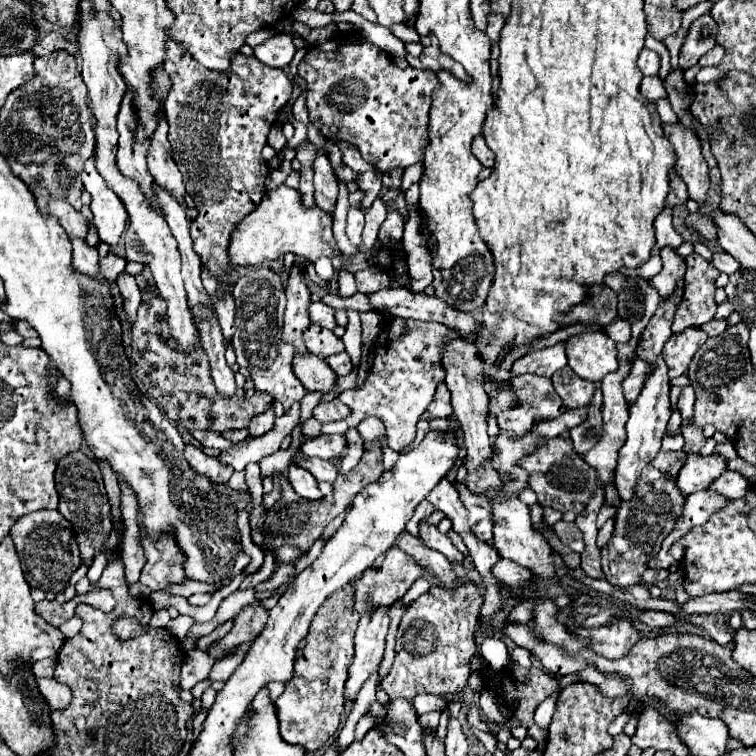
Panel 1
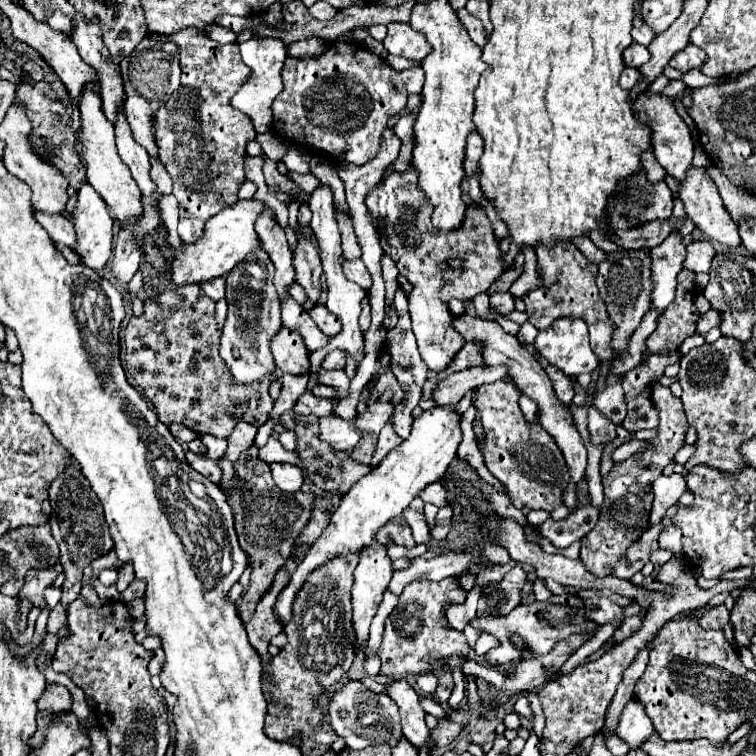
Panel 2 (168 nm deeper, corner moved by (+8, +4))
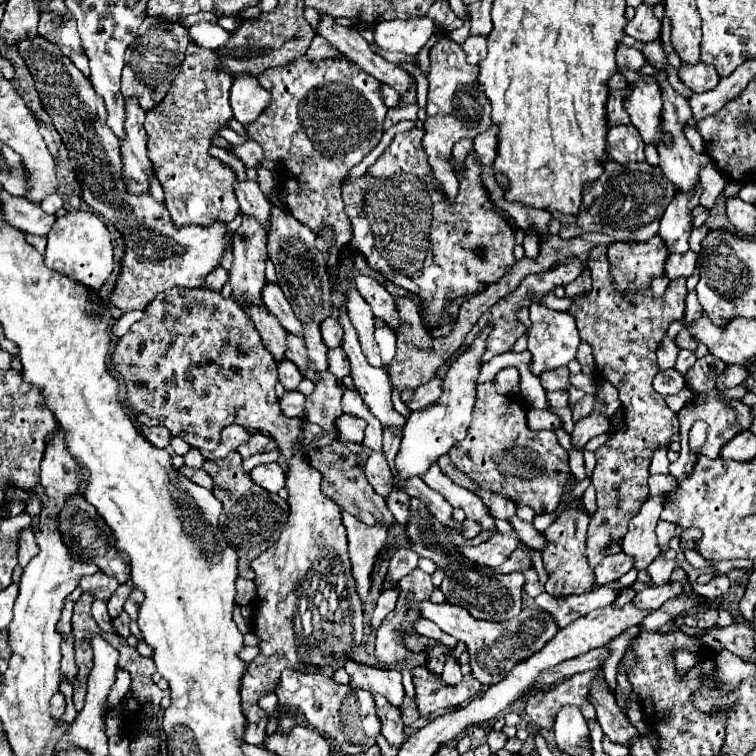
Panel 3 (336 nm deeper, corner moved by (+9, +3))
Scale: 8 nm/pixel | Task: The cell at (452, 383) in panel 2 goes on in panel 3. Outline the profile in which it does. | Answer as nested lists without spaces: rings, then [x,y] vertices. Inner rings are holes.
[[[434,377],[432,381],[420,385],[416,391],[414,391],[414,399],[408,403],[408,407],[412,411],[418,411],[418,409],[424,409],[426,405],[432,405],[438,401],[438,397],[442,395],[442,379]]]

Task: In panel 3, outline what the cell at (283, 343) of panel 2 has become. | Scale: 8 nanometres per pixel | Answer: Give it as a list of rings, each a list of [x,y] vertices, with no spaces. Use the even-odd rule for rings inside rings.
[[[250,309],[250,317],[252,317],[256,329],[260,331],[264,347],[274,355],[276,361],[282,361],[284,353],[286,353],[288,331],[266,309]]]

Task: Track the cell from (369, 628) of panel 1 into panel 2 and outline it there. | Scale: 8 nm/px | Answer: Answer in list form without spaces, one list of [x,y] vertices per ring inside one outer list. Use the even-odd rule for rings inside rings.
[[[369,544],[369,548],[361,548],[359,552],[359,564],[355,568],[355,584],[353,584],[353,624],[355,624],[355,632],[357,632],[357,644],[363,644],[369,636],[369,624],[377,612],[377,606],[381,602],[381,596],[385,592],[385,588],[389,586],[393,568],[391,568],[391,560],[387,556],[387,546],[383,544]]]

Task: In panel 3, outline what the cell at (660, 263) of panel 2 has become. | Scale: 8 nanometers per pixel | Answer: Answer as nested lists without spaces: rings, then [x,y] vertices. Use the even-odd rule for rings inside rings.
[[[698,189],[694,197],[684,197],[684,193],[676,193],[672,203],[668,205],[660,221],[660,233],[658,233],[668,249],[668,255],[688,251],[688,235],[692,231],[690,211],[698,205],[698,195],[700,195]]]

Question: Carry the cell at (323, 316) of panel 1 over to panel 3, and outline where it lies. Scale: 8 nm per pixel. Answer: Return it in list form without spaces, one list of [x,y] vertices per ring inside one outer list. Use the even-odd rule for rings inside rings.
[[[328,317],[320,323],[320,333],[322,333],[322,339],[328,345],[328,349],[340,347],[340,337],[344,331],[340,329],[340,323],[334,317]]]

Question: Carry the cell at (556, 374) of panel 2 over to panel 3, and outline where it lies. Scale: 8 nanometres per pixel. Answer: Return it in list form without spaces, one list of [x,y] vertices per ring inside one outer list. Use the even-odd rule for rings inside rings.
[[[552,391],[552,393],[548,393],[548,403],[554,409],[566,407],[568,405],[568,391]]]

